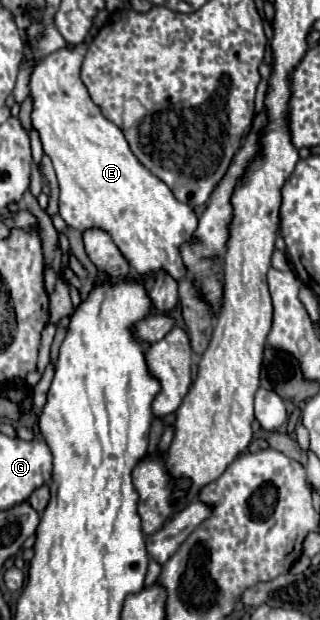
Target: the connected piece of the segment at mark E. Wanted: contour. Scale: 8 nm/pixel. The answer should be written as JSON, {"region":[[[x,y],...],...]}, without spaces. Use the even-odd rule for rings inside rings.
{"region":[[[87,43],[75,49],[65,47],[47,55],[39,61],[39,65],[33,67],[29,83],[33,95],[33,127],[39,131],[43,151],[51,157],[59,179],[59,215],[69,227],[77,231],[85,231],[91,227],[105,229],[141,279],[147,279],[149,275],[165,269],[165,273],[179,281],[187,275],[181,257],[181,245],[191,243],[195,239],[193,233],[197,229],[199,217],[191,205],[177,201],[171,189],[159,177],[153,177],[153,173],[149,173],[149,169],[145,169],[145,165],[137,161],[121,129],[113,125],[109,119],[105,119],[99,107],[91,101],[83,81],[79,79],[79,69],[85,51]]]}

